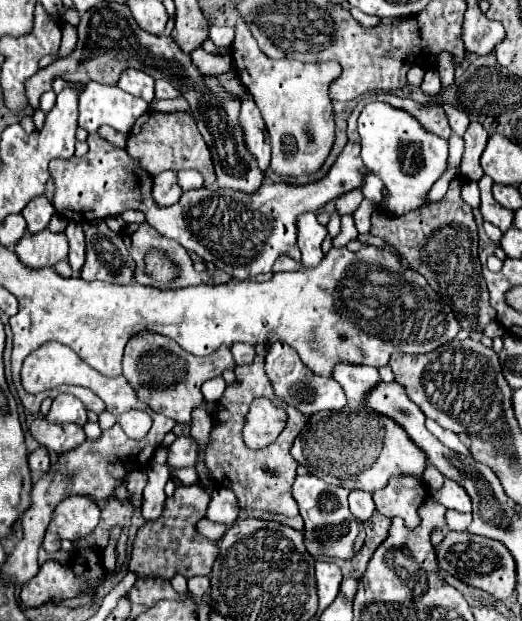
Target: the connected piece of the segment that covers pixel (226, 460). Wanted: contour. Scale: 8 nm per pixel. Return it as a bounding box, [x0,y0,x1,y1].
[205,356,307,516]

